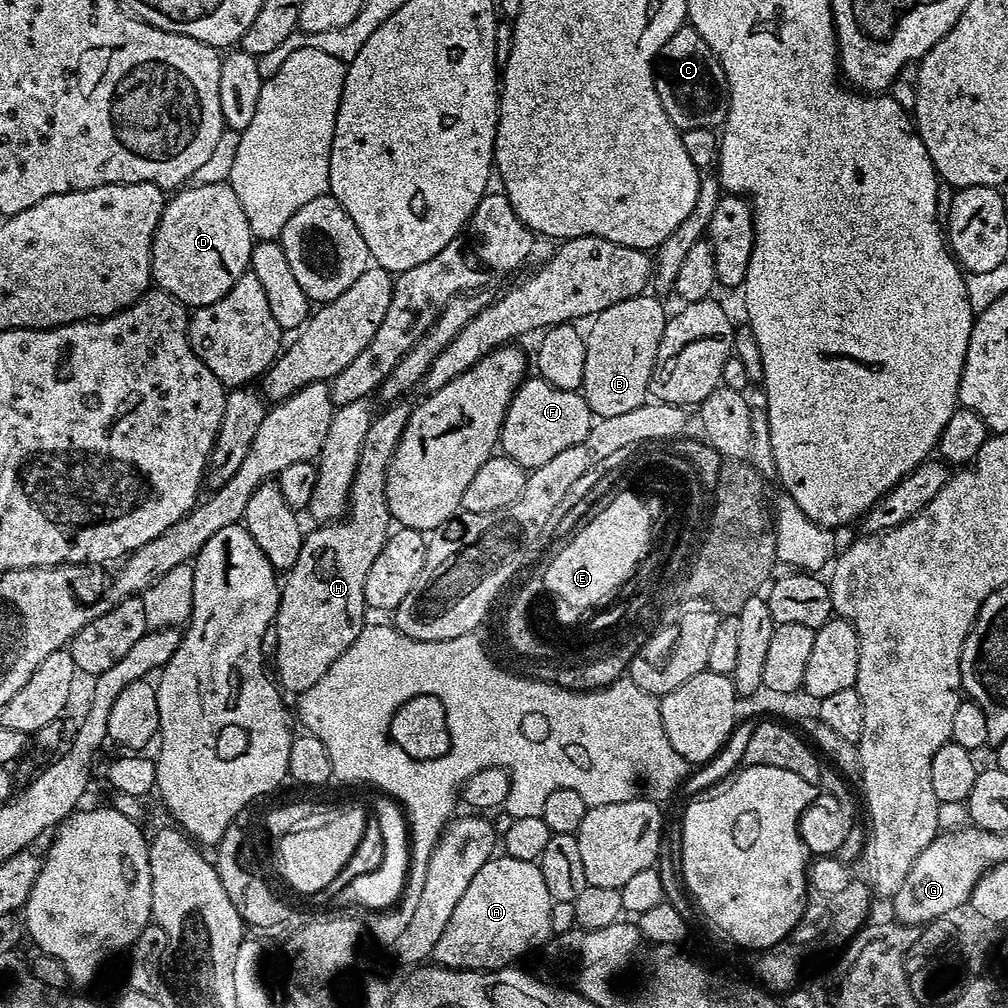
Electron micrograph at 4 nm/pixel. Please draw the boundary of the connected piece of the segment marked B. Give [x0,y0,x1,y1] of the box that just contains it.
[582,294,669,420]

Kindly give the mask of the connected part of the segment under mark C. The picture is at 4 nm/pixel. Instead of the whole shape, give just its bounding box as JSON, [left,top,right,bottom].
[656,26,728,133]

